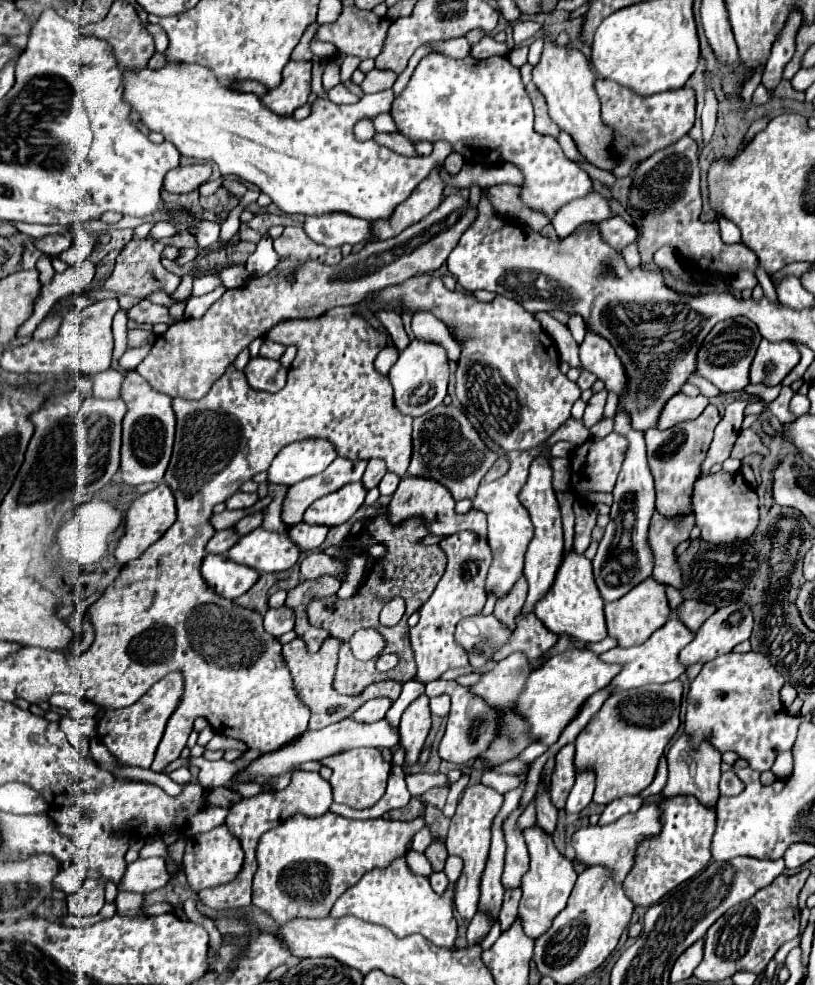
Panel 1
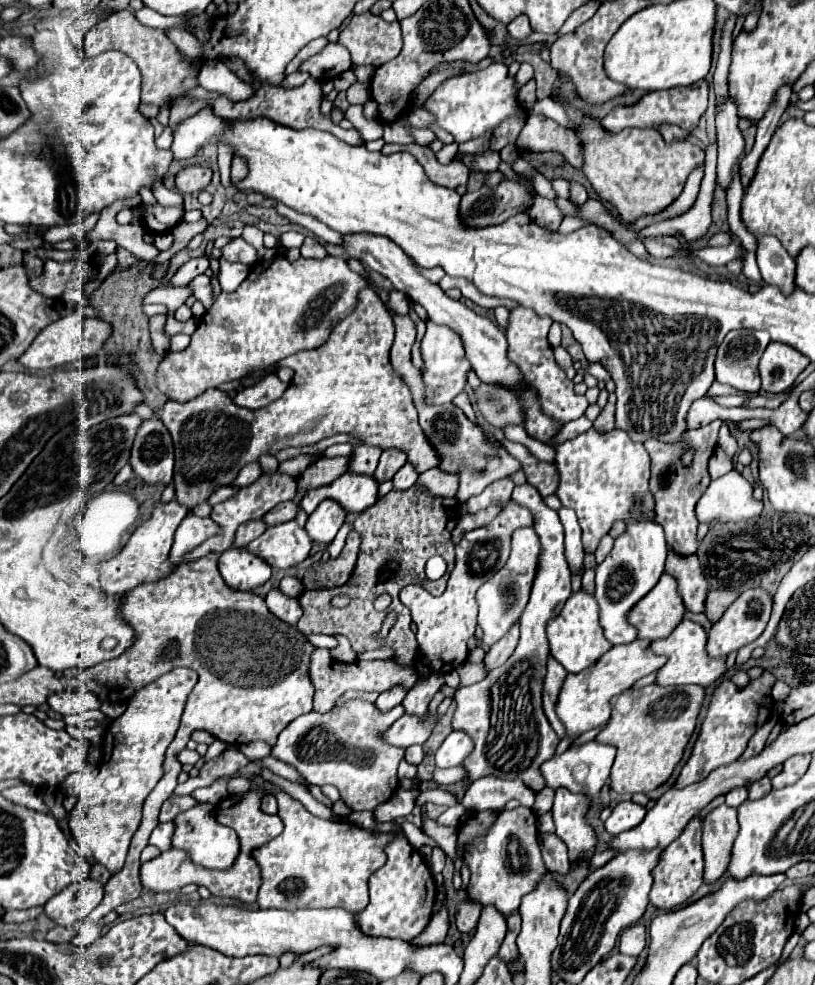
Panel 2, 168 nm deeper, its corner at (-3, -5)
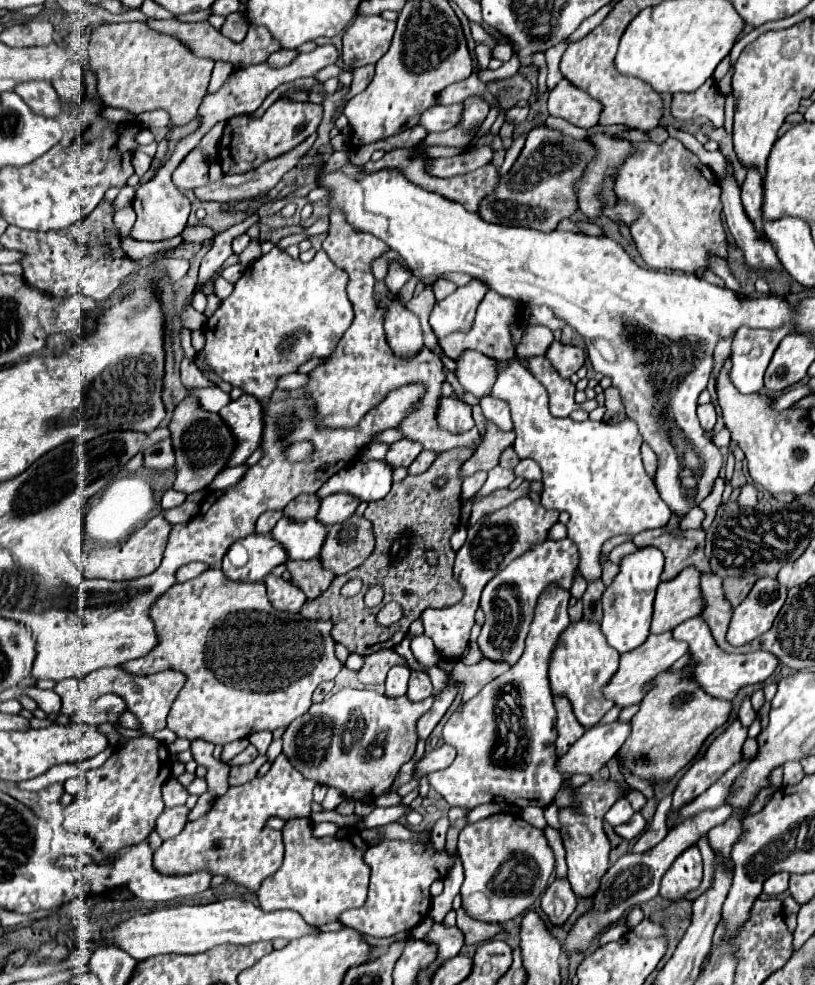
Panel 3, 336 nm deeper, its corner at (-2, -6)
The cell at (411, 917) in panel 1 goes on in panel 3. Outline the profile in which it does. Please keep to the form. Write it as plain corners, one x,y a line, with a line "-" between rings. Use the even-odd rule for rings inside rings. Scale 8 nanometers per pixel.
428,839
422,843
382,841
372,845
364,859
372,867
368,901
360,909
346,911
340,923
372,937
392,937
420,925
430,911
430,885
436,879
444,879
452,867
452,859
444,851
436,853

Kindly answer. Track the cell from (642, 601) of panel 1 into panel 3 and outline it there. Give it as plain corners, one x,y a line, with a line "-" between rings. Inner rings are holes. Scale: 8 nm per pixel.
686,567
680,575
658,585
654,599
654,615
650,633
666,633
682,621
702,611
702,595
698,591
698,569

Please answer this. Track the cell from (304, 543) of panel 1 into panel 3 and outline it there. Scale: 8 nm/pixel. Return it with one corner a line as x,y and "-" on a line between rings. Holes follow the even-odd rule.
328,495
318,509
316,519
320,523
326,523
326,527
332,527
336,523
344,523
346,519
350,519
358,507
358,499
350,497
350,495

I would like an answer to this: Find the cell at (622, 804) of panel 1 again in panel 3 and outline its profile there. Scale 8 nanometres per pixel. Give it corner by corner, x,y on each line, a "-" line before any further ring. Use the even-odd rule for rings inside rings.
634,813
632,815
632,819
628,821
628,823
622,823
622,825
616,825
614,827
614,831
620,835
620,837
624,837
624,839
634,839
634,837
638,837
642,831
644,831
644,825
646,825
646,819
640,815
640,813

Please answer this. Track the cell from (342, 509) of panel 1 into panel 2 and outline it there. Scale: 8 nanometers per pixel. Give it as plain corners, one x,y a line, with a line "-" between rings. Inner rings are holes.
343,474
325,486
309,490
303,496
301,506
307,514
311,514
319,506
319,502
331,498
337,500
347,512
361,514
363,510
371,508
371,504
377,500
377,490
379,484
375,482
375,476

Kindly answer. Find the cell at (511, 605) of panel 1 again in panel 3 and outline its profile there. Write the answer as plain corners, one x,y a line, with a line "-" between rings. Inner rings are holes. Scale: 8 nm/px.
482,659
476,665
464,665
462,661
458,661
452,669
452,675
458,677
464,685
464,693
462,693
462,701
472,699
474,695
480,693
480,689
490,683
492,679
496,679
498,675
506,673
510,665
506,661
492,661
492,659

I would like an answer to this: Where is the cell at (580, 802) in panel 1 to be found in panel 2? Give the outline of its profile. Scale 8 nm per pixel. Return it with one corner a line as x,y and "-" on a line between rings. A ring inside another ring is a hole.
591,740
581,746
569,746
563,754
553,756
541,766
541,773
545,776
546,785
552,789
564,787
575,794
587,794
589,798
593,798
595,794
599,794
605,780
609,778
613,758
615,758
615,746
607,746

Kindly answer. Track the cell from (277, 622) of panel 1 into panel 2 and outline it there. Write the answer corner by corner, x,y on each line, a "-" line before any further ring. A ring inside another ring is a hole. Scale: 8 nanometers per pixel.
273,588
273,590
267,594
265,602
267,602
267,608
271,610
271,614
275,614
279,620
283,620
283,622
287,622
287,624
297,624
297,620
299,620
301,614
303,614
303,610
301,610
297,598
285,596
279,588

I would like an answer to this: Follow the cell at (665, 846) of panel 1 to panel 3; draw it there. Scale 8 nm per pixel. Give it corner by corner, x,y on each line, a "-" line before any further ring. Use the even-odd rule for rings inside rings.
698,845
682,851
662,877
660,897
676,903
682,901
690,891
696,891
702,883
702,857

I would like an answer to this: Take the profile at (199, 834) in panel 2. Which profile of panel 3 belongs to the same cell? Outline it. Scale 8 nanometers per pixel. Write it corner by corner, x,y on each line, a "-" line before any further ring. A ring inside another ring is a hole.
186,805
174,807
174,809
164,809
164,813
158,817
158,823
156,823
156,833
162,837
162,841
176,837
186,827
188,813
190,813
190,809

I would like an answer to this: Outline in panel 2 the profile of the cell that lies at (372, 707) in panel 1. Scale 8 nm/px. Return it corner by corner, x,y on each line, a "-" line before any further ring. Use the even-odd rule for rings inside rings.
393,686
391,690
381,692
375,704
377,704
377,708
379,708
381,712
389,712
391,706
397,706
397,704
403,702
405,694
407,694
407,690
403,690
403,686

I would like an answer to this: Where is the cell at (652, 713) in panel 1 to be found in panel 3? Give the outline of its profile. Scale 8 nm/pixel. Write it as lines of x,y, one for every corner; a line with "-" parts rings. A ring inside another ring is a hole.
660,673
654,679
652,689
646,691
638,713
632,717
630,737
616,753
616,761
620,767
650,785
666,783
684,765
690,763
690,759
702,747
704,739
728,719
728,713
728,701
698,691
698,687
688,679
686,673

